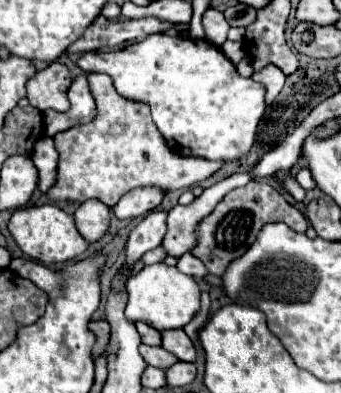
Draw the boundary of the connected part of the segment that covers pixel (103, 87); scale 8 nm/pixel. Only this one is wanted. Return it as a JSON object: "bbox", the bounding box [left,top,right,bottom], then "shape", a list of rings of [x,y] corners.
{"bbox":[47,72,223,206],"shape":[[[91,72],[87,74],[91,94],[97,102],[97,116],[83,126],[73,126],[69,130],[63,130],[55,136],[55,148],[59,152],[59,168],[57,168],[57,184],[47,192],[47,198],[53,202],[85,202],[85,200],[101,200],[107,206],[115,206],[117,200],[137,186],[157,186],[163,190],[181,190],[191,188],[193,184],[199,184],[207,180],[211,174],[215,174],[223,162],[209,162],[207,158],[193,158],[193,156],[179,156],[171,152],[157,130],[157,126],[151,120],[149,106],[145,102],[127,100],[117,94],[113,80],[107,74]]]}

